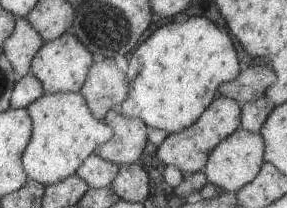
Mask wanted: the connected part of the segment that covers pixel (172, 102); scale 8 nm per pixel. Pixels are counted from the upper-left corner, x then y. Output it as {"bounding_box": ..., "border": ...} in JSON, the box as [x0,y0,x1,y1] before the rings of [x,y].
{"bounding_box":[117,16,239,134],"border":[[[188,16],[188,18],[180,18],[180,20],[182,20],[182,22],[168,22],[168,24],[160,26],[158,30],[154,30],[154,32],[152,32],[152,34],[150,34],[150,36],[144,40],[144,42],[142,42],[142,44],[140,44],[131,55],[128,56],[128,68],[126,68],[125,73],[128,82],[128,95],[127,98],[124,98],[124,100],[120,102],[117,109],[119,114],[126,116],[126,118],[138,118],[139,120],[142,120],[148,129],[161,129],[167,134],[183,130],[186,126],[190,126],[192,122],[196,122],[198,116],[208,108],[210,102],[212,102],[217,95],[216,88],[218,88],[218,84],[234,80],[234,78],[239,74],[236,50],[234,50],[234,44],[232,44],[232,40],[230,40],[230,36],[228,36],[225,30],[219,30],[216,28],[216,24],[213,24],[203,16],[202,18],[190,18],[190,16]]]}

